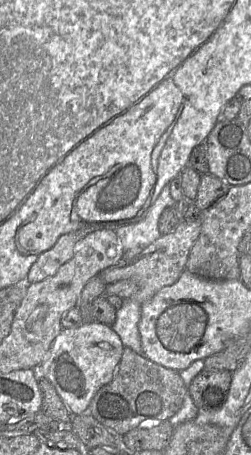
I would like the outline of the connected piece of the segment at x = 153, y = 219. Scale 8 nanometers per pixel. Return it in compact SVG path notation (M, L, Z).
M167 184L141 221L107 229L115 230L124 252L135 247L144 249L161 236L158 229L159 217L163 210L173 207L175 203L176 201L170 194L169 184Z

